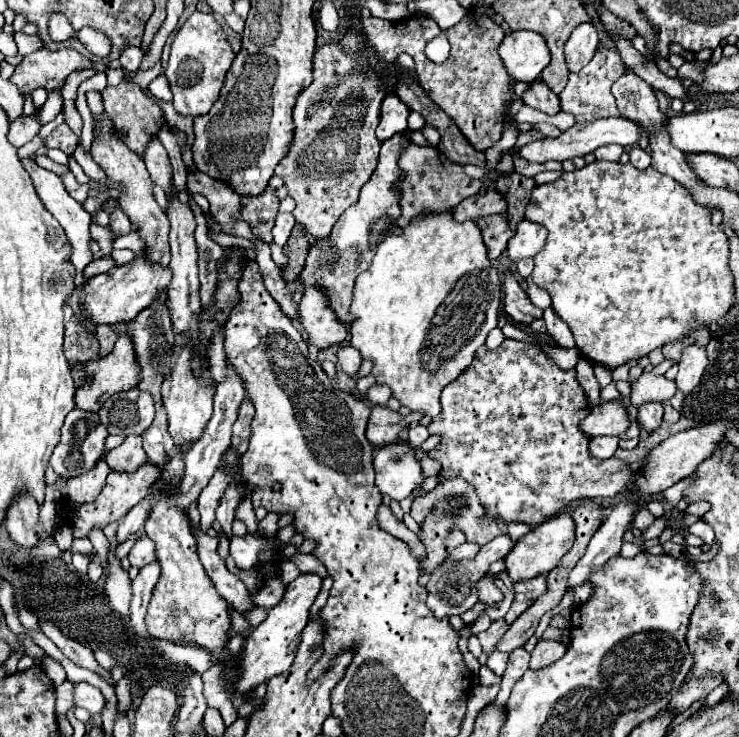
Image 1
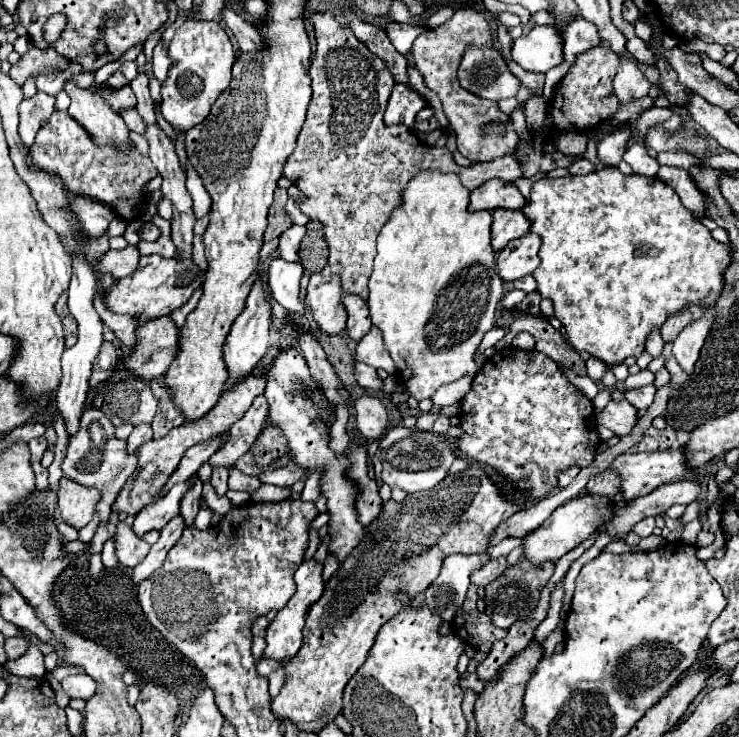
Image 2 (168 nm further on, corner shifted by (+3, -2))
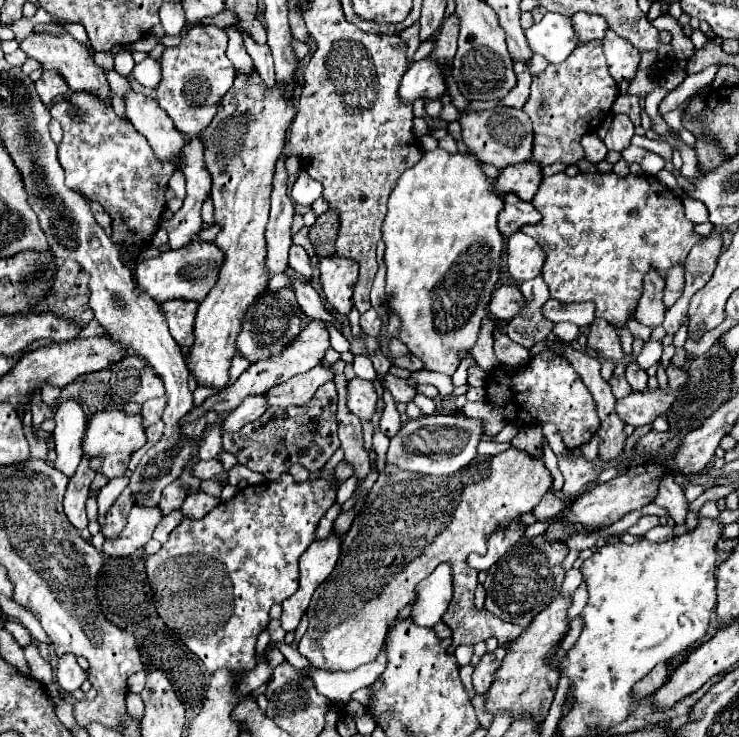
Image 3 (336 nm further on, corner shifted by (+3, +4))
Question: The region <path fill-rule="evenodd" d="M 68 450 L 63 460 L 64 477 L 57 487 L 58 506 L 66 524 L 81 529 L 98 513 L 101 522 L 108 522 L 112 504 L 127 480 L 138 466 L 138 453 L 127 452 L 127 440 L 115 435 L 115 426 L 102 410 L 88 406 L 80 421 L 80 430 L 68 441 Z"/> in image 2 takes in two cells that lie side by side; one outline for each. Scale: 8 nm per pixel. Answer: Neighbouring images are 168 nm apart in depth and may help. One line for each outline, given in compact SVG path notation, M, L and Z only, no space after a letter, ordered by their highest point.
M88 406L80 421L80 430L68 441L68 450L63 460L62 470L65 478L82 486L96 488L100 492L100 501L96 506L101 522L108 522L112 504L127 480L132 477L138 466L138 453L127 452L127 440L115 435L115 426L102 410Z
M61 478L57 487L58 506L66 524L81 529L92 521L100 492L96 488L82 486L68 478Z

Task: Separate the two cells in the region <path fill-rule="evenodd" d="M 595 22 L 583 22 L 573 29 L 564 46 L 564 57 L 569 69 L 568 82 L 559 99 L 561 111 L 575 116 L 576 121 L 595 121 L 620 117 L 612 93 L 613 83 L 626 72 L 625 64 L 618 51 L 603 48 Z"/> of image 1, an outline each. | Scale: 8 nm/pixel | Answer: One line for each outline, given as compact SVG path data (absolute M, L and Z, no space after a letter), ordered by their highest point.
M583 22L573 29L564 46L564 57L570 73L581 71L591 62L600 47L600 37L595 22Z
M598 47L595 55L587 65L577 73L570 73L568 82L564 86L559 99L561 111L575 116L576 121L595 121L605 118L620 117L616 106L616 100L612 93L613 83L626 72L625 64L618 51L609 48Z

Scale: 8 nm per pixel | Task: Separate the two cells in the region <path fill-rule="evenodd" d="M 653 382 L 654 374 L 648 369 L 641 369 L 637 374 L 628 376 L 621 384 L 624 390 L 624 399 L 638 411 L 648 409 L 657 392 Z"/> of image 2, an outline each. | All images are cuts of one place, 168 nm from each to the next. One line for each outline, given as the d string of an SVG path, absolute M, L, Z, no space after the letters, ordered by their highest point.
M641 369L637 374L628 376L625 381L622 382L621 387L623 390L634 389L636 387L653 384L653 382L654 374L648 369Z
M653 384L636 387L634 389L625 389L624 399L638 411L646 410L653 403L656 392L657 388Z

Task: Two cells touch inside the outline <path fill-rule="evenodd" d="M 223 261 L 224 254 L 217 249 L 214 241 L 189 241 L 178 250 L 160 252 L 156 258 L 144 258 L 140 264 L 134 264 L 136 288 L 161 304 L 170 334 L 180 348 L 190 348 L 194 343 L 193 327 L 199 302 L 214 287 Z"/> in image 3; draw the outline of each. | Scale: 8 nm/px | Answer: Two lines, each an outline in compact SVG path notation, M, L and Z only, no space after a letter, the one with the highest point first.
M189 241L178 250L160 252L156 258L144 258L140 264L134 264L133 275L138 291L148 294L159 304L167 300L188 300L199 303L214 287L224 254L212 242Z
M167 300L161 304L172 338L180 348L190 348L194 343L194 319L199 303L188 300Z

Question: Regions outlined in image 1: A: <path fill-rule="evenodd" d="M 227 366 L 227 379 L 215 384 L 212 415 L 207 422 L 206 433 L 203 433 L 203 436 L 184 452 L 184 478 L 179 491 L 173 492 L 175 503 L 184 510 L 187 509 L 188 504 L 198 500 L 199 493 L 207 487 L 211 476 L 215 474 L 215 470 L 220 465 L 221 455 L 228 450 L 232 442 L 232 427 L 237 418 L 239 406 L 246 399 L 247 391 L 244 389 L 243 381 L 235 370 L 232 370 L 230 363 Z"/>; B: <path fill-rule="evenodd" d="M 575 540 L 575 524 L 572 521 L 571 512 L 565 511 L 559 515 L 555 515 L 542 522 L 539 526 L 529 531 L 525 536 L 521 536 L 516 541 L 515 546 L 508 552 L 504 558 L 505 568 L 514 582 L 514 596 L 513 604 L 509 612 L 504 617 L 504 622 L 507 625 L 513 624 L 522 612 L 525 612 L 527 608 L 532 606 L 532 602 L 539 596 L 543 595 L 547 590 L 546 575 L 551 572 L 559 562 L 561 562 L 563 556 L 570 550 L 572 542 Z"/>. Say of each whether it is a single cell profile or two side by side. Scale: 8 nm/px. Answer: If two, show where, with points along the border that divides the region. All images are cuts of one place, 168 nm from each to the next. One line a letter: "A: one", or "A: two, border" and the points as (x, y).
A: one
B: two, border (545, 575), (541, 574), (529, 580), (514, 583)

